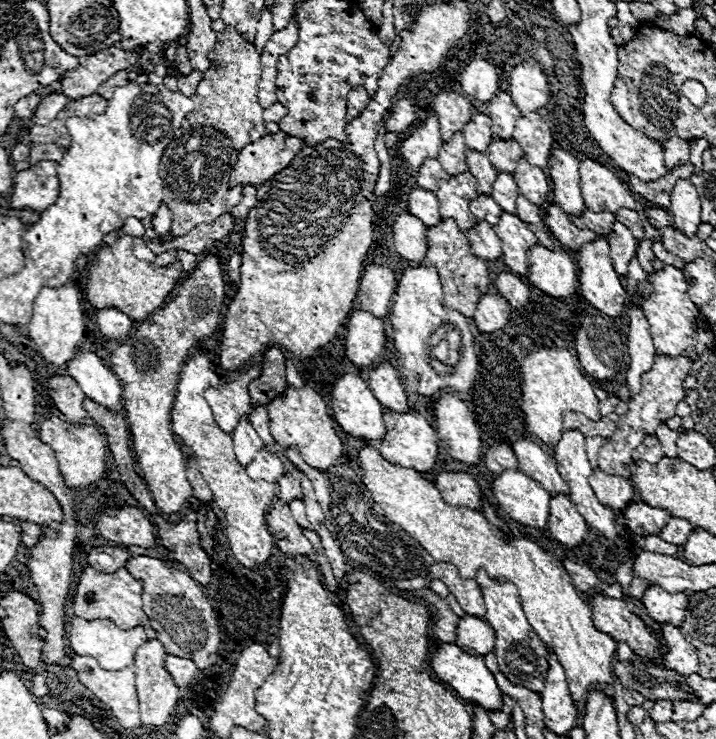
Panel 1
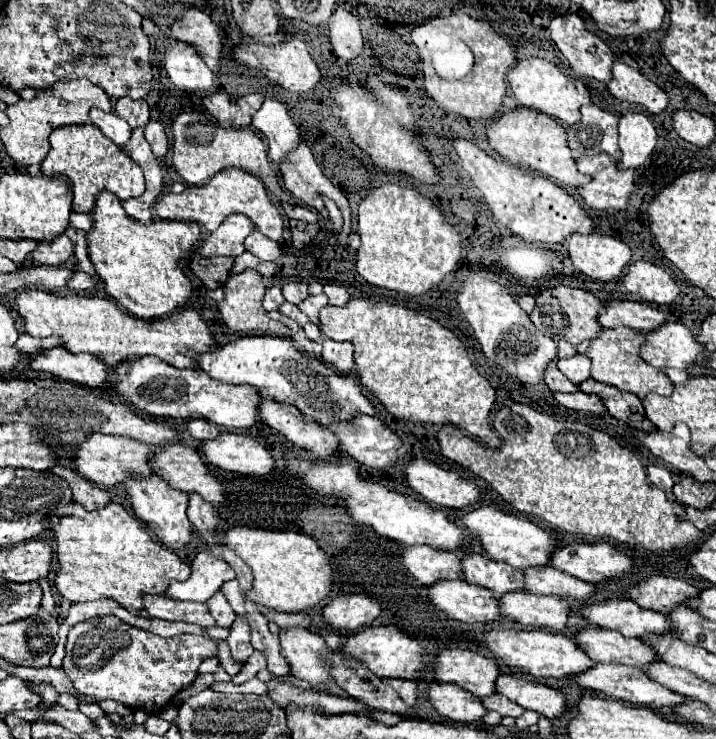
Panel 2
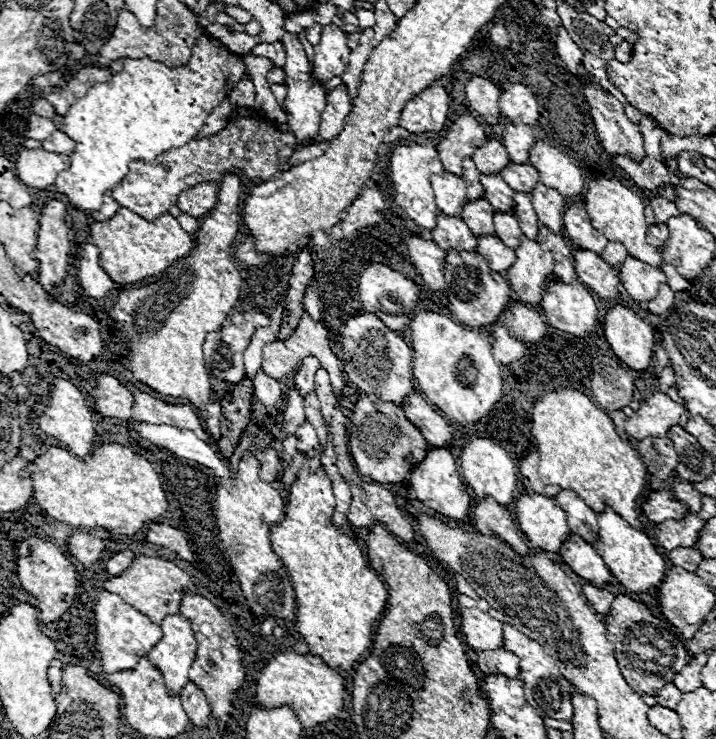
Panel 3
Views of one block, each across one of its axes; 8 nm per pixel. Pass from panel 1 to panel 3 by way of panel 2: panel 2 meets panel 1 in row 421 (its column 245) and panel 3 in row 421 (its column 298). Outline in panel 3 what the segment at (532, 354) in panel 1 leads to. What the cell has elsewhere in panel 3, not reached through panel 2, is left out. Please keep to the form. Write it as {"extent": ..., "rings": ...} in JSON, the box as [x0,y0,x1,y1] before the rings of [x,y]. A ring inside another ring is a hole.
{"extent":[532,388,646,530],"rings":[[[560,388],[548,392],[532,410],[532,434],[540,454],[540,476],[546,484],[570,488],[598,514],[604,508],[618,512],[628,524],[644,530],[640,500],[646,484],[646,466],[638,452],[616,434],[614,422],[586,394]]]}

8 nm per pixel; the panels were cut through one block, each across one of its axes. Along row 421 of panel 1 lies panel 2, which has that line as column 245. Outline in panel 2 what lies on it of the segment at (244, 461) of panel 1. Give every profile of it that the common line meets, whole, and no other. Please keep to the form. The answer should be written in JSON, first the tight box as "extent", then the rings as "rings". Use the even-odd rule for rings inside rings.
{"extent":[244,230,282,260],"rings":[[[254,230],[246,240],[244,246],[248,252],[258,256],[260,260],[278,260],[282,256],[282,248],[278,242],[272,242],[268,236]]]}

